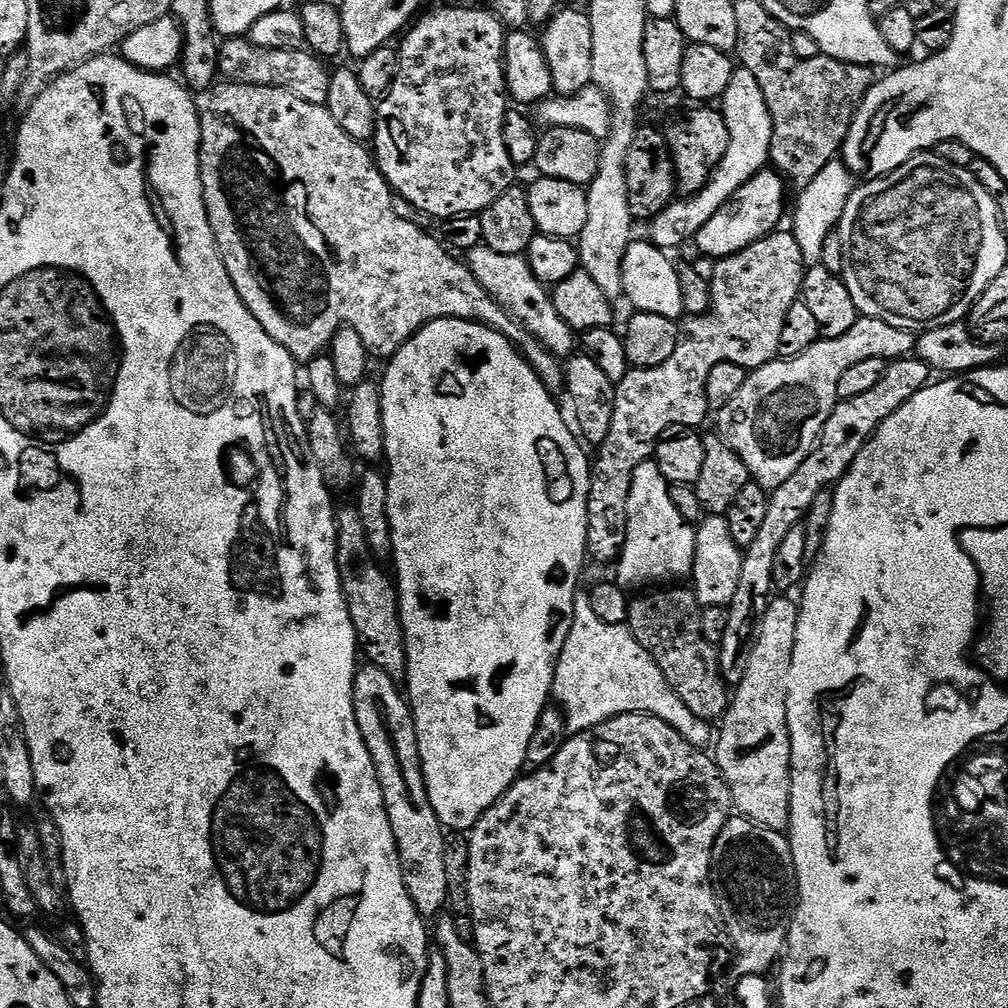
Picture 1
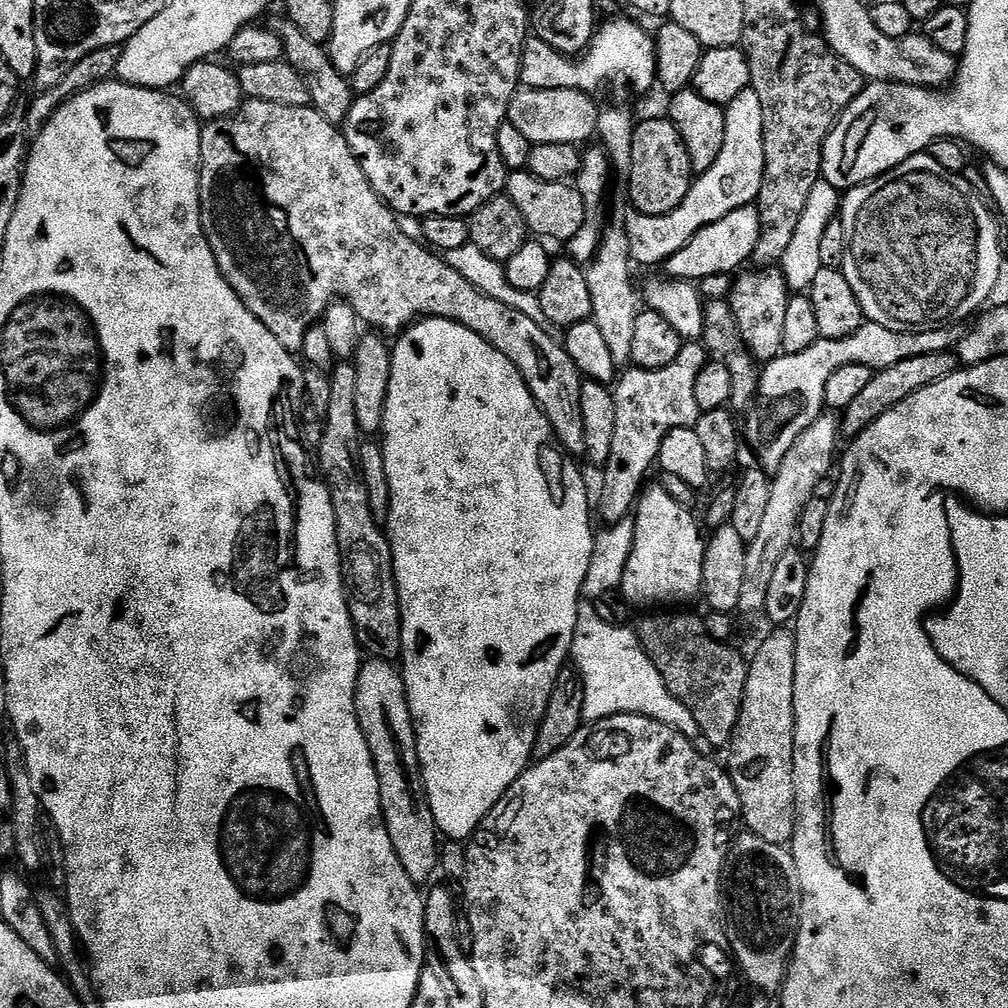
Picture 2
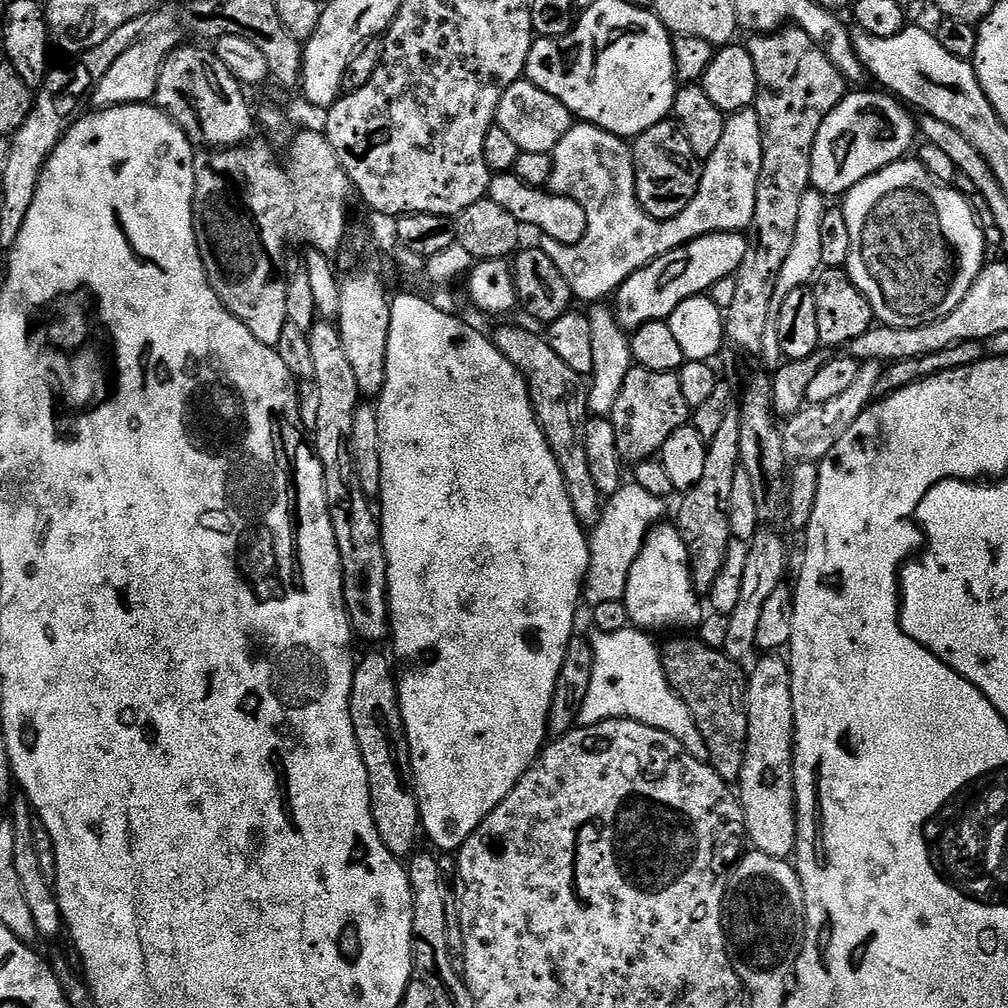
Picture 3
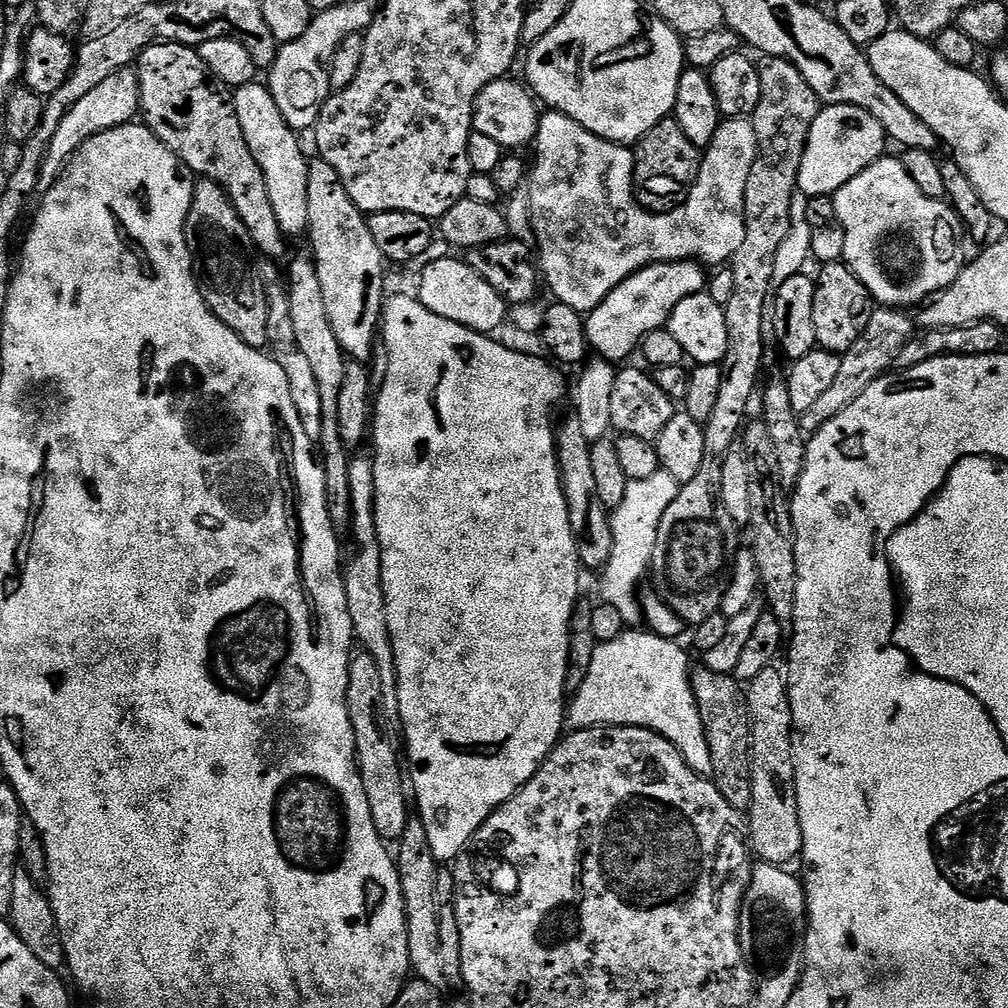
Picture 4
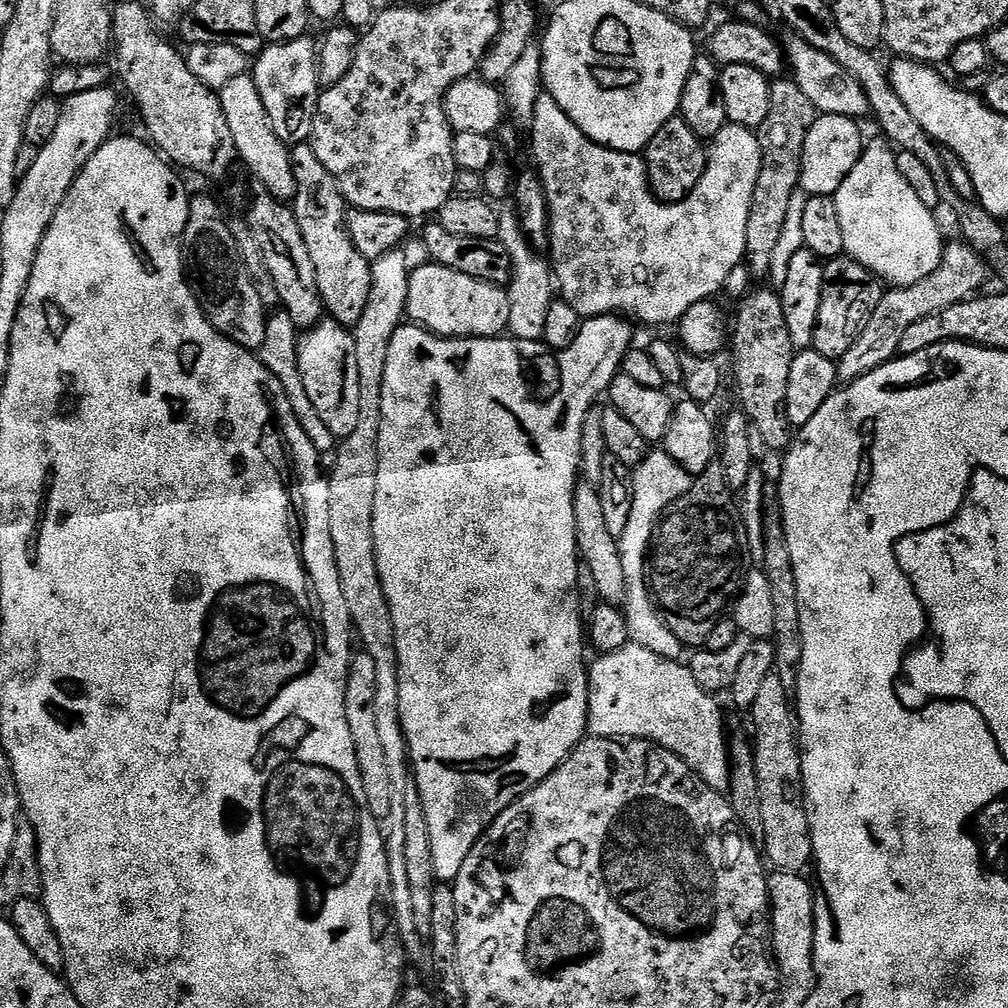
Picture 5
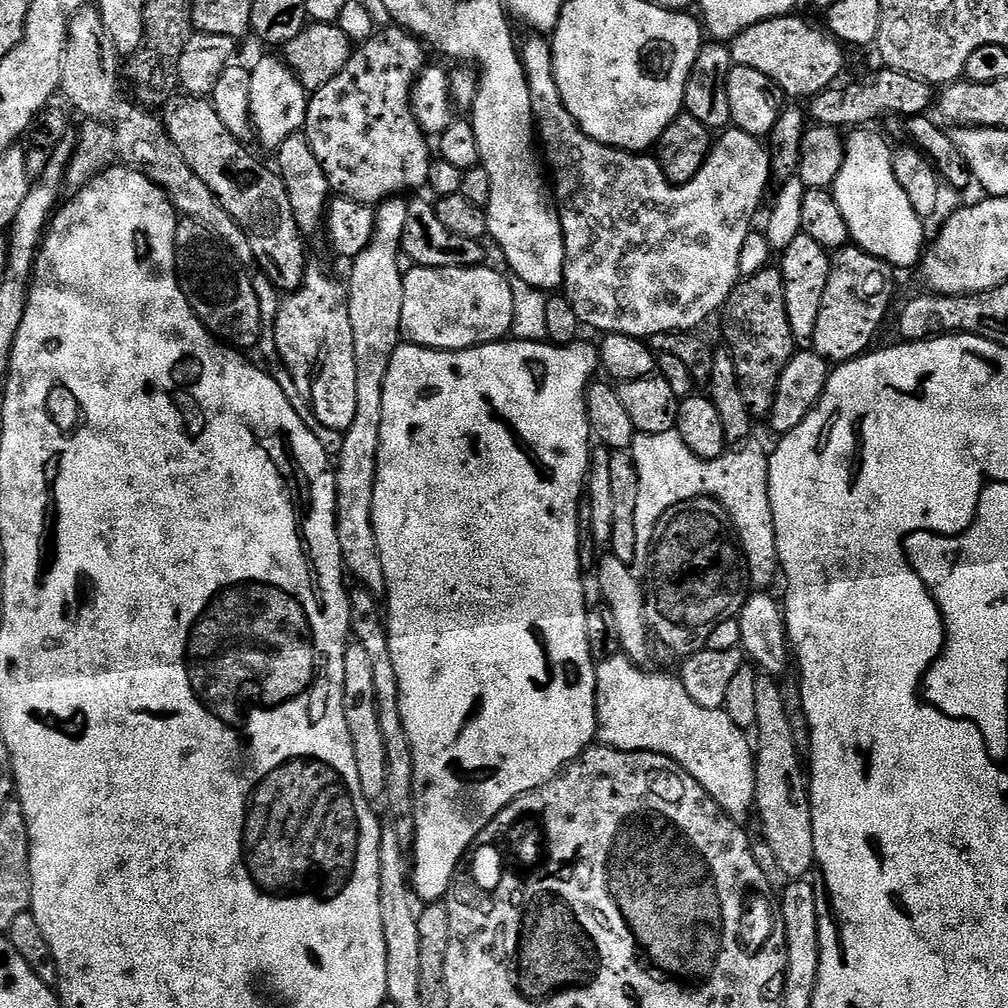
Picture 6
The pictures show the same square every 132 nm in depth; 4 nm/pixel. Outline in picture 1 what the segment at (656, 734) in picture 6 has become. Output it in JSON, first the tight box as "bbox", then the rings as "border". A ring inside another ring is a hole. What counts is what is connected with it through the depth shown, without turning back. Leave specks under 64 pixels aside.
{"bbox":[552,590,714,749],"border":[[[584,590],[576,593],[574,618],[556,663],[552,696],[563,712],[564,722],[572,734],[590,730],[616,716],[643,712],[646,716],[657,716],[669,724],[695,748],[707,749],[714,740],[713,725],[690,714],[686,702],[682,702],[682,698],[670,690],[662,670],[658,670],[654,658],[642,650],[631,630],[623,624],[608,625],[600,621],[597,614],[594,614],[589,593]]]}

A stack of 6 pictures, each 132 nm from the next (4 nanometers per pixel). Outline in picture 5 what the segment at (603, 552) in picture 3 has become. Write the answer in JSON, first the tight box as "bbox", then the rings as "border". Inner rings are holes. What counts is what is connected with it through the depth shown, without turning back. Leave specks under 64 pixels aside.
{"bbox":[618,450,693,661],"border":[[[662,450],[649,451],[648,456],[634,469],[632,485],[634,486],[634,506],[630,509],[630,518],[626,530],[618,537],[620,541],[620,553],[622,554],[622,570],[626,573],[626,594],[622,611],[628,627],[628,639],[631,643],[650,650],[650,654],[658,654],[658,658],[683,661],[686,656],[686,646],[666,626],[666,622],[660,616],[660,610],[652,600],[652,594],[648,591],[648,574],[646,565],[648,562],[648,550],[652,542],[652,533],[656,531],[656,523],[660,521],[660,515],[668,509],[674,501],[682,498],[686,490],[690,490],[693,477],[689,476],[670,454]]]}

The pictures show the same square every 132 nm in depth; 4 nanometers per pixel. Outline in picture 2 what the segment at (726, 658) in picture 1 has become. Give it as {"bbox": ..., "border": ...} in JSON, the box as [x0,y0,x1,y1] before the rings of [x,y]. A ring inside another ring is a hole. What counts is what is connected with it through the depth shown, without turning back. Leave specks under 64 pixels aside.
{"bbox":[840,351,958,438],"border":[[[951,351],[935,352],[934,354],[918,354],[918,358],[906,358],[902,362],[894,362],[888,368],[881,368],[873,371],[870,383],[850,402],[848,408],[843,409],[840,421],[840,430],[845,437],[855,438],[866,430],[875,420],[881,416],[888,408],[898,406],[910,394],[922,390],[928,384],[938,382],[946,378],[952,372],[957,371],[958,360]]]}

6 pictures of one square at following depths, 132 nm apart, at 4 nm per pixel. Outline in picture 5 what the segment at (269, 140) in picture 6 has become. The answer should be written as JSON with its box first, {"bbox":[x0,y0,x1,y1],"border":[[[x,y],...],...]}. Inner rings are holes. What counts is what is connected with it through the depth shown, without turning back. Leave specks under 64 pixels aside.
{"bbox":[250,38,322,146],"border":[[[301,38],[285,44],[268,44],[255,57],[250,75],[258,86],[258,94],[262,94],[262,106],[266,106],[274,134],[278,134],[283,144],[295,146],[311,137],[312,116],[322,91],[316,69],[317,55],[317,45],[311,44],[308,38]]]}

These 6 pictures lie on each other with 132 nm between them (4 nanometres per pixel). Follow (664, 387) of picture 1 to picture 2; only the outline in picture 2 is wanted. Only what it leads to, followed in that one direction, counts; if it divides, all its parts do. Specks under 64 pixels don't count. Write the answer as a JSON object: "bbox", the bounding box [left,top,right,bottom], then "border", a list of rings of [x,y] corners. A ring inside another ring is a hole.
{"bbox":[600,267,790,525],"border":[[[779,267],[751,271],[740,274],[745,276],[735,277],[726,303],[732,307],[738,330],[753,358],[757,362],[767,362],[776,359],[782,352],[782,329],[786,319],[790,289]],[[688,342],[670,366],[658,370],[632,366],[615,381],[614,443],[610,445],[610,458],[602,466],[604,489],[600,492],[600,516],[605,525],[622,522],[635,509],[649,479],[648,471],[659,461],[662,438],[670,430],[691,428],[698,422],[701,411],[694,399],[694,382],[698,382],[698,374],[702,374],[709,360],[703,343]]]}

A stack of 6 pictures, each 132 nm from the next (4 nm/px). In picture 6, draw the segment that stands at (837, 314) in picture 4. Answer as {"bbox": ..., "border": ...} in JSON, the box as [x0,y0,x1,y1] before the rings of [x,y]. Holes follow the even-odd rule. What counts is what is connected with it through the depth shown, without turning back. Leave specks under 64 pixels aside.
{"bbox":[811,246,897,362],"border":[[[855,246],[835,249],[831,258],[830,278],[826,282],[826,291],[822,293],[822,306],[818,309],[818,322],[814,326],[811,347],[823,360],[829,362],[855,360],[873,347],[872,339],[879,334],[880,327],[888,316],[888,307],[891,306],[892,295],[896,292],[897,273],[885,260],[874,258],[874,254]]]}

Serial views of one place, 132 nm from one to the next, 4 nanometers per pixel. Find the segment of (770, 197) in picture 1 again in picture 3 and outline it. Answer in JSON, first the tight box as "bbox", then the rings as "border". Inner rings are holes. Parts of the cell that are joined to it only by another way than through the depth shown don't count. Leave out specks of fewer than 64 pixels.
{"bbox":[614,232,747,330],"border":[[[711,232],[691,240],[688,244],[683,244],[681,248],[662,254],[656,260],[651,260],[646,267],[639,268],[632,276],[627,276],[623,284],[616,289],[614,293],[616,321],[625,330],[641,328],[651,320],[667,321],[668,317],[674,314],[675,308],[686,299],[691,296],[703,296],[712,289],[714,282],[719,282],[727,276],[735,276],[736,271],[742,266],[742,258],[746,258],[747,245],[747,235],[739,232]]]}

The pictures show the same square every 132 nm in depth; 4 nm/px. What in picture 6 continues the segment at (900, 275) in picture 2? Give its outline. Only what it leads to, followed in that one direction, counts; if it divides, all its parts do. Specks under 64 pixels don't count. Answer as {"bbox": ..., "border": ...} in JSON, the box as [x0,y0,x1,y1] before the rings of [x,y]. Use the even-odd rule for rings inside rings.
{"bbox":[834,126,926,269],"border":[[[868,126],[857,127],[855,130],[849,131],[844,140],[844,161],[842,162],[842,170],[838,170],[838,178],[834,185],[834,195],[838,202],[838,207],[842,209],[842,218],[846,218],[846,226],[848,227],[848,235],[851,243],[857,248],[866,250],[870,254],[874,254],[874,258],[885,260],[887,264],[891,264],[893,269],[912,268],[921,263],[922,253],[926,248],[926,240],[924,244],[924,224],[925,221],[914,210],[914,206],[910,206],[910,198],[906,198],[906,193],[902,191],[902,186],[898,186],[898,178],[894,178],[894,166],[892,165],[893,145],[888,145],[882,137],[876,132],[871,132],[872,128]]]}

